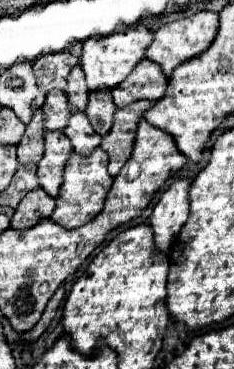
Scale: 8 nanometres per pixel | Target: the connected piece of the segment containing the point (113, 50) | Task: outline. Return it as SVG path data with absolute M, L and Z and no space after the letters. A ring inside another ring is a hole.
M128 28L124 34L110 34L104 38L86 40L80 66L86 74L88 88L92 92L116 88L116 84L124 82L126 76L136 68L136 64L146 58L148 44L152 44L152 34L148 28Z

